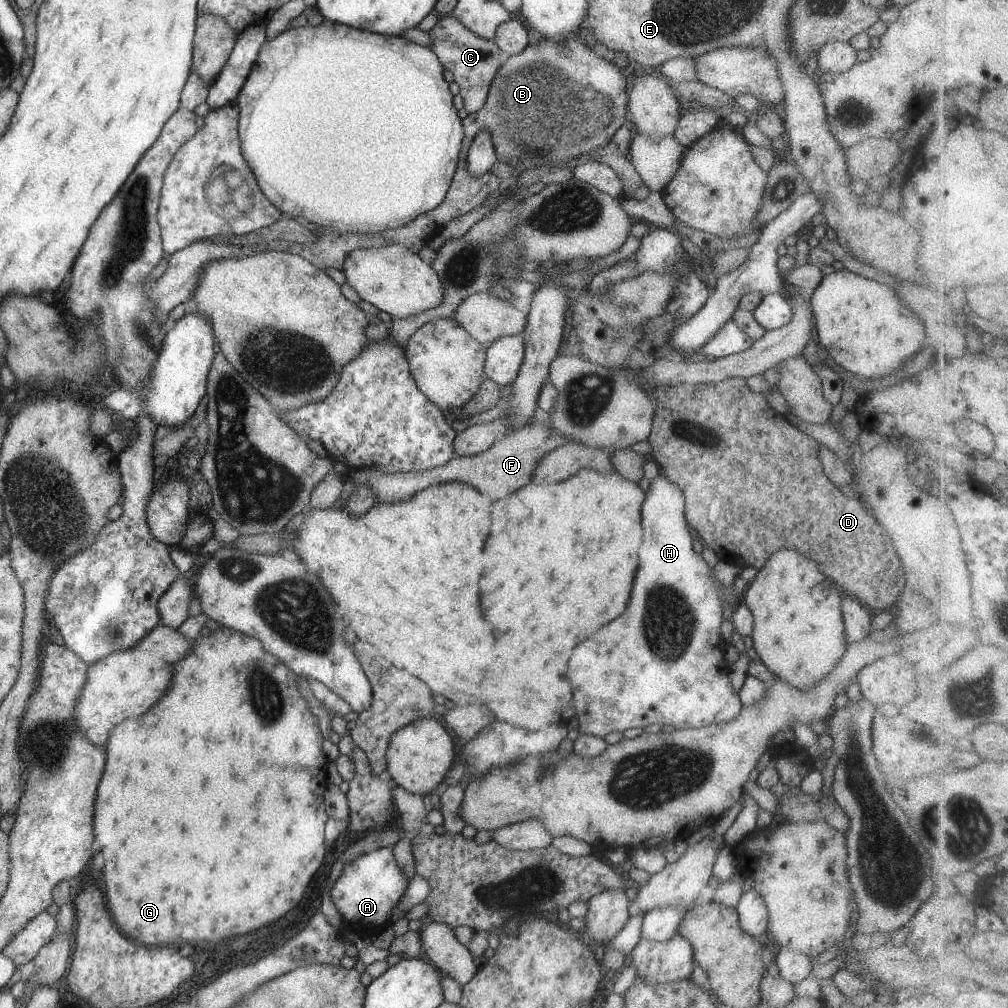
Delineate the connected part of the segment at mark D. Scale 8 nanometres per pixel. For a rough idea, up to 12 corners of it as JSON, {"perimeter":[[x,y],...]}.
{"perimeter":[[747,379],[660,381],[650,457],[720,561],[816,560],[874,613],[892,539]]}

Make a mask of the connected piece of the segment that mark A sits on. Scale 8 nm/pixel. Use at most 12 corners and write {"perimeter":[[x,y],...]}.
{"perimeter":[[390,847],[345,864],[331,892],[348,930],[390,925],[408,880]]}

